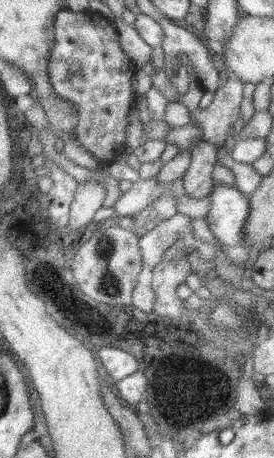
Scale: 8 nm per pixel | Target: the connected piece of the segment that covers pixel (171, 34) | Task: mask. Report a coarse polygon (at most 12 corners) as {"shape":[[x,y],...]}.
{"shape":[[161,19],[168,68],[180,53],[192,79],[215,92],[218,70],[196,34]]}

